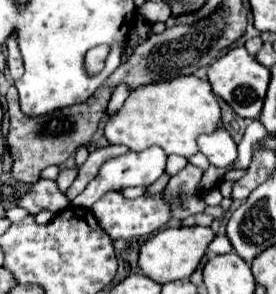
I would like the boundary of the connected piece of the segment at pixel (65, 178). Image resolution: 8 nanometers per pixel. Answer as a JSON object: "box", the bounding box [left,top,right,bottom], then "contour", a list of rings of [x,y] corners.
{"box":[56,167,78,193],"contour":[[[72,167],[72,169],[62,169],[62,171],[60,171],[60,175],[58,175],[58,179],[56,179],[58,189],[60,189],[62,193],[66,193],[66,189],[72,185],[72,181],[76,179],[76,175],[78,175],[78,167]]]}

